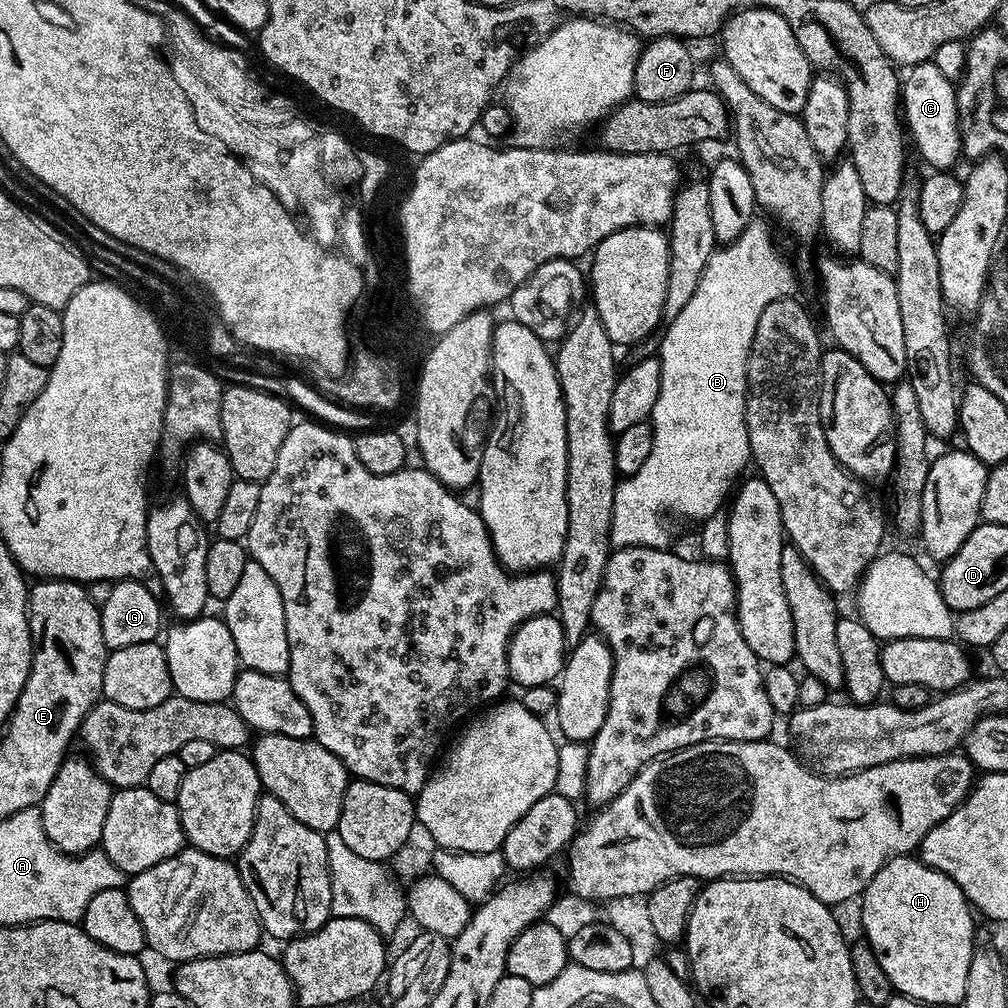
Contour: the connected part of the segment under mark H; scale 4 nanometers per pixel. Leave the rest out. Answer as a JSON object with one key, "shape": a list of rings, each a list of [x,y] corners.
{"shape":[[[915,855],[895,856],[893,860],[887,860],[882,870],[878,870],[878,874],[874,874],[871,882],[864,887],[859,904],[863,939],[867,940],[874,954],[878,954],[878,963],[882,965],[882,970],[886,970],[886,978],[890,978],[893,989],[899,995],[921,1000],[925,1006],[959,1005],[963,1001],[974,943],[974,912],[962,890],[949,876],[926,866]]]}

